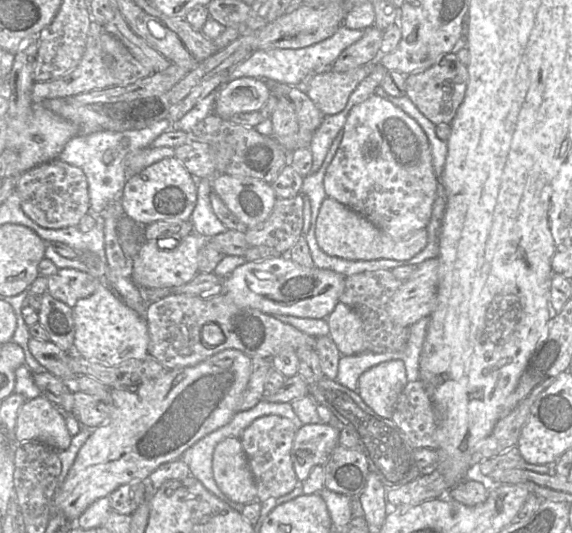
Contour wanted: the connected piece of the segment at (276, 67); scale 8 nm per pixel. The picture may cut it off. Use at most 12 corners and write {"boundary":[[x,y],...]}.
{"boundary":[[342,25],[308,47],[254,50],[228,70],[302,87],[365,30]]}

